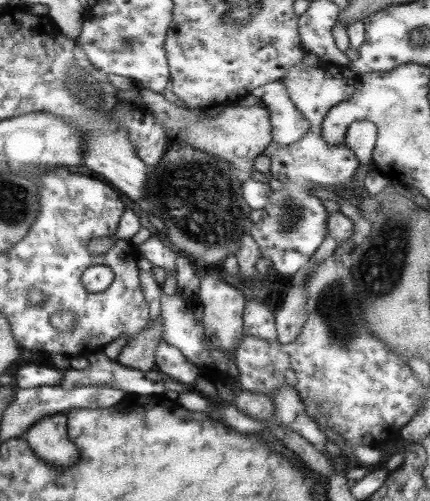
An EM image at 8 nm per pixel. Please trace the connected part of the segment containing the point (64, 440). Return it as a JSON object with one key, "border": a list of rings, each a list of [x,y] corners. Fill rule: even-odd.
{"border":[[[66,414],[43,417],[26,430],[26,441],[33,454],[51,468],[69,468],[79,460],[77,447],[67,438]]]}

